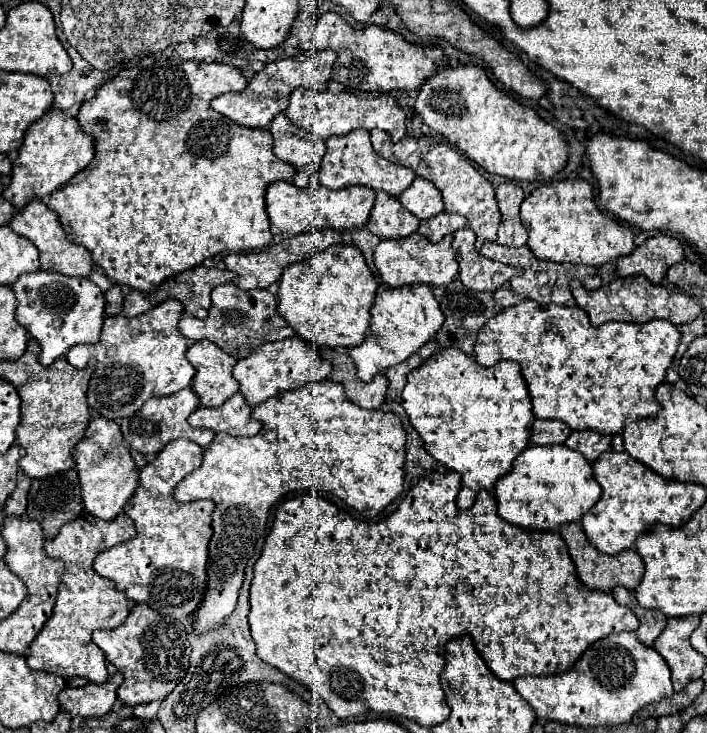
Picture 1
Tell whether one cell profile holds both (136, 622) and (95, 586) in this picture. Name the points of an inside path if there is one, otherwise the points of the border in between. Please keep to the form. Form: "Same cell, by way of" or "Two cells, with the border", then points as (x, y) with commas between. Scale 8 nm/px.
Two cells, with the border (107, 663), (105, 653), (94, 644), (92, 634), (99, 629), (112, 629), (122, 625), (129, 616), (132, 605)

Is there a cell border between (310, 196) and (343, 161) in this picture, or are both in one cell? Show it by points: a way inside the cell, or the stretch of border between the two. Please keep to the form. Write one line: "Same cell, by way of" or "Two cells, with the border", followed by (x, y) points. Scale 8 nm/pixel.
Two cells, with the border (320, 184), (323, 187), (327, 187), (327, 189), (332, 190), (360, 185), (372, 187), (373, 189), (376, 189), (377, 192)

